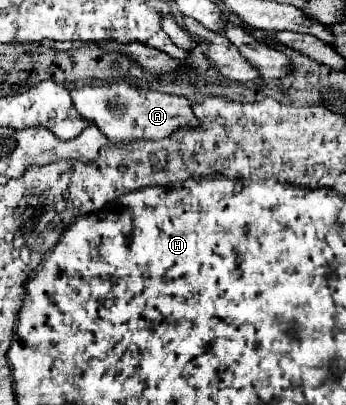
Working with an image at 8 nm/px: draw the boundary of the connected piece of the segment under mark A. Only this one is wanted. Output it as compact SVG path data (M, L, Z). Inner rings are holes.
M111 83L101 87L73 87L71 99L77 113L95 123L111 143L131 141L131 139L165 139L179 125L199 125L191 111L191 103L185 97L159 93L133 83Z

